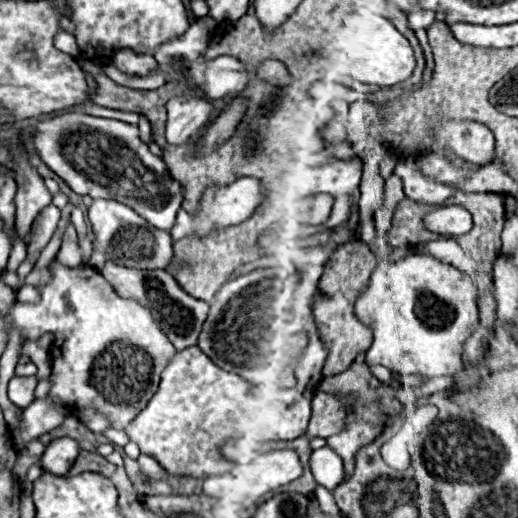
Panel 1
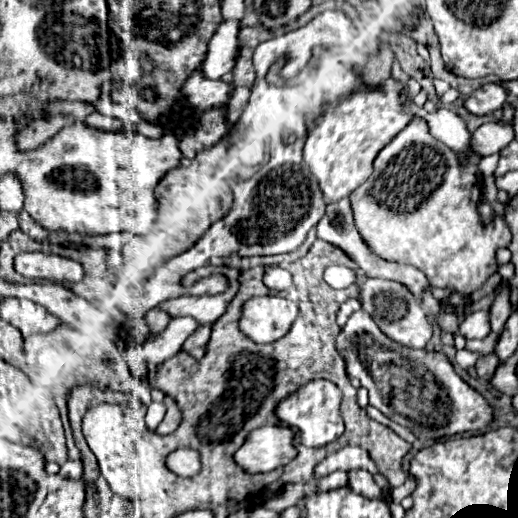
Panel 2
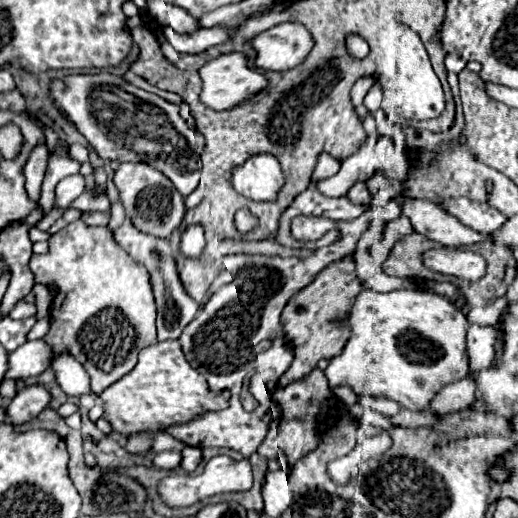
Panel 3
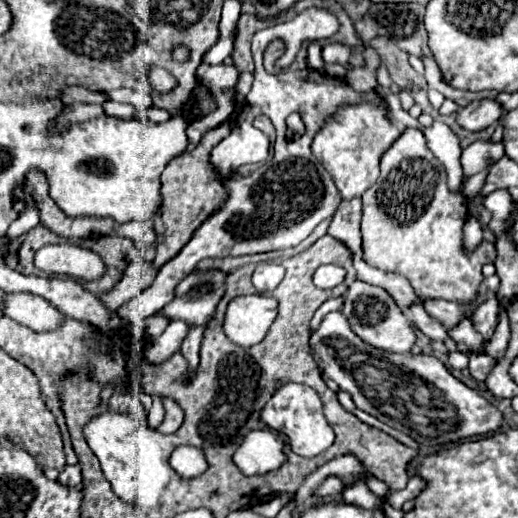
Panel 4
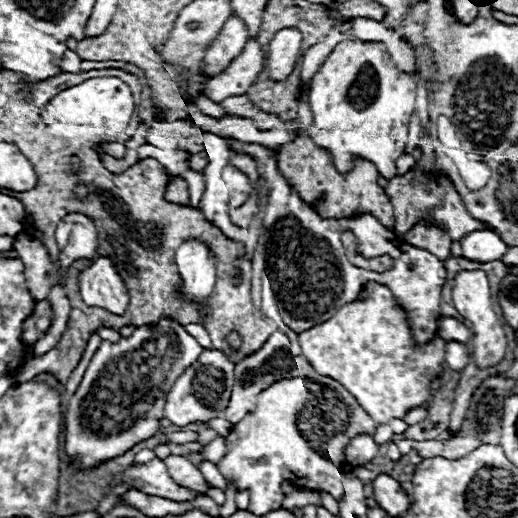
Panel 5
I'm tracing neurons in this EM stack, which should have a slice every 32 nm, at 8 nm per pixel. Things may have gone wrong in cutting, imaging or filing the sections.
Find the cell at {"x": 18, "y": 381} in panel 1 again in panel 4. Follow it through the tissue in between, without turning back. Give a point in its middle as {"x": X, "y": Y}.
{"x": 506, "y": 175}

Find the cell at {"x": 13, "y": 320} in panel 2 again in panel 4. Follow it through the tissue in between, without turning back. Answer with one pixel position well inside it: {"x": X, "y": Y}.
{"x": 39, "y": 315}

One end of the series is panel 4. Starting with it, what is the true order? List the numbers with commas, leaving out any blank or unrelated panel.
4, 2, 3, 5, 1

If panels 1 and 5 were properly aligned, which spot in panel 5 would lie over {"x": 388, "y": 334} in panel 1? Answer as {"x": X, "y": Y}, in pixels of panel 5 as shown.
{"x": 371, "y": 145}

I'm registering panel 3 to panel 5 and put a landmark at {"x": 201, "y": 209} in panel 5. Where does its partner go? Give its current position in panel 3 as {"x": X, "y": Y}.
{"x": 306, "y": 188}

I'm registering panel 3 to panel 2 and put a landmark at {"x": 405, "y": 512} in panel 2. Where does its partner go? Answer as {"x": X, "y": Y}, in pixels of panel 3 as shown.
{"x": 134, "y": 1}

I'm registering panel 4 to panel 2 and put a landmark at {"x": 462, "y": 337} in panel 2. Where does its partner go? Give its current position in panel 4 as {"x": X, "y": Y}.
{"x": 452, "y": 342}

